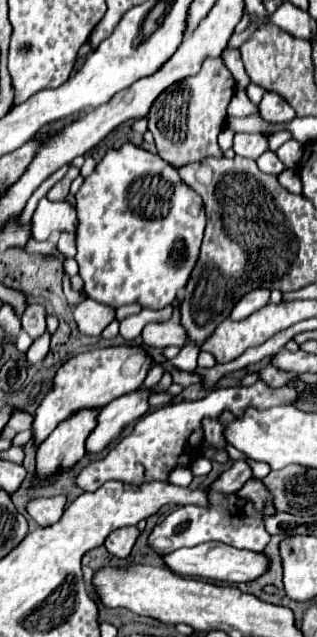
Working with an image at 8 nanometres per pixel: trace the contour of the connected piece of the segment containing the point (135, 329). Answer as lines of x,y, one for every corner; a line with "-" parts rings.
171,307
167,309
141,309
141,313
125,317
121,321
123,339
137,339
141,335
141,327
151,321
167,321
171,317

